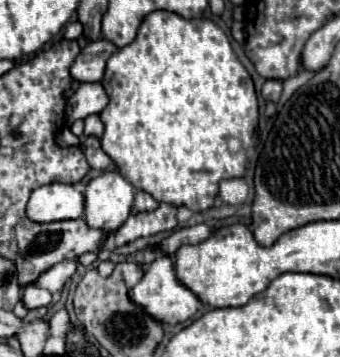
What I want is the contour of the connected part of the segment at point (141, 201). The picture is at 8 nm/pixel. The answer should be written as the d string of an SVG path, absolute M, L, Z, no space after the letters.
M135 191L135 201L133 201L133 209L135 211L155 211L159 207L159 203L145 191Z

